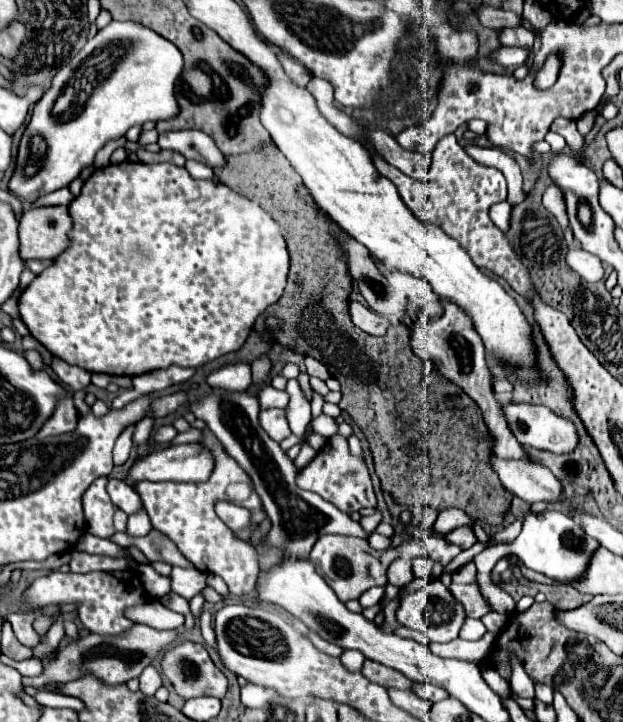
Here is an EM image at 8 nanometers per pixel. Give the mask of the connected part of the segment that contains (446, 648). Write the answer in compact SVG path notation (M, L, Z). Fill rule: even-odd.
M486 633L480 641L464 641L464 639L454 639L448 643L430 643L430 651L442 657L458 657L458 659L468 659L474 663L482 663L490 651L494 649L494 641L498 635Z

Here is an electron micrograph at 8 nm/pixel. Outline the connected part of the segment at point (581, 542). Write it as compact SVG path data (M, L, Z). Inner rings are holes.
M550 509L550 511L542 511L538 515L528 513L524 517L522 533L512 543L493 545L475 556L477 583L482 595L484 595L484 599L492 605L494 611L510 615L516 609L516 603L512 603L512 597L508 593L500 591L500 587L491 579L491 571L500 557L509 554L518 555L528 569L542 571L542 575L550 577L556 583L572 585L572 583L578 583L584 577L584 573L586 573L588 565L590 565L590 559L592 559L592 555L594 555L594 551L598 547L600 547L600 543L594 537L586 535L584 529L572 517L568 517L568 515L560 513L560 511Z

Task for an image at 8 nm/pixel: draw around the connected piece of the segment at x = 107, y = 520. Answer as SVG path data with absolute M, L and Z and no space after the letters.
M106 477L94 479L94 483L84 491L82 497L84 505L84 517L88 523L88 531L96 537L110 537L114 533L112 525L112 515L114 515L114 505L106 493Z

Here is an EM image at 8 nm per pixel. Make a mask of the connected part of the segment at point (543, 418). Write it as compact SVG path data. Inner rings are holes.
M514 403L514 405L506 405L504 411L506 411L506 419L510 423L510 429L514 431L520 445L528 445L528 447L544 449L544 451L552 451L552 453L570 453L578 447L578 433L576 433L574 423L566 417L554 415L548 407Z

